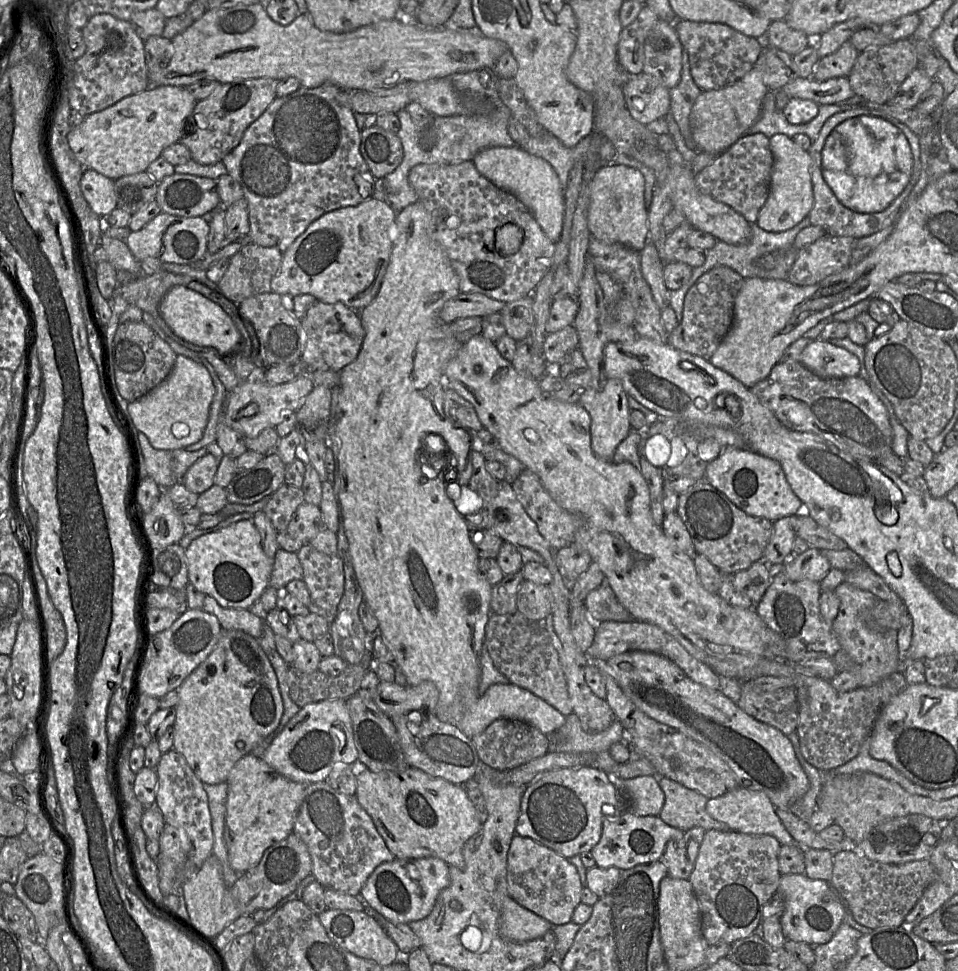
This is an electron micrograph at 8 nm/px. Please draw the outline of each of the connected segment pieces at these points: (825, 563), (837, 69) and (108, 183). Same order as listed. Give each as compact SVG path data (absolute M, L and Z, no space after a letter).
M811 546L802 554L791 556L783 566L784 572L792 581L809 579L819 583L830 569L831 565L821 550Z
M847 40L832 54L821 58L811 78L826 81L832 78L847 77L860 52Z
M93 169L83 171L80 180L82 194L92 211L101 218L117 208L114 181Z

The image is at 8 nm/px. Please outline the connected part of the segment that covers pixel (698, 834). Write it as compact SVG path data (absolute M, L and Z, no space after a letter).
M693 827L684 832L681 839L667 842L660 860L667 867L669 876L689 879L705 832L701 827Z

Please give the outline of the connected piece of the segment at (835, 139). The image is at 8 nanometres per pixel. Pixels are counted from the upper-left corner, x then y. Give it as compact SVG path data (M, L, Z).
M849 109L829 117L819 135L826 140L822 150L822 175L839 202L858 213L885 210L907 186L913 165L910 145L891 122L867 113L869 109Z

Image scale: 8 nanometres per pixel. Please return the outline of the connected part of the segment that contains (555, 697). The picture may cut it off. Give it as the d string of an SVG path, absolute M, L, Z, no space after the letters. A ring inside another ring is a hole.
M519 611L506 615L491 613L485 627L485 645L494 666L510 683L532 692L564 716L573 713L559 656L543 622L528 620Z

